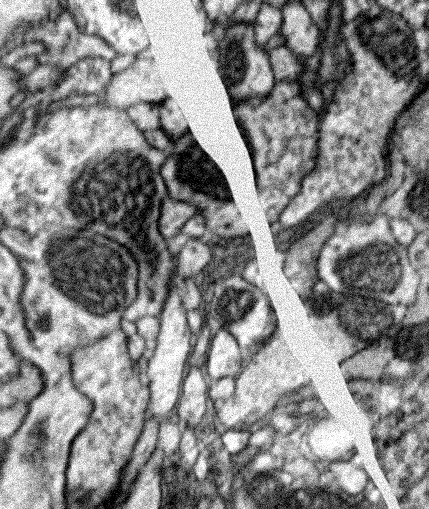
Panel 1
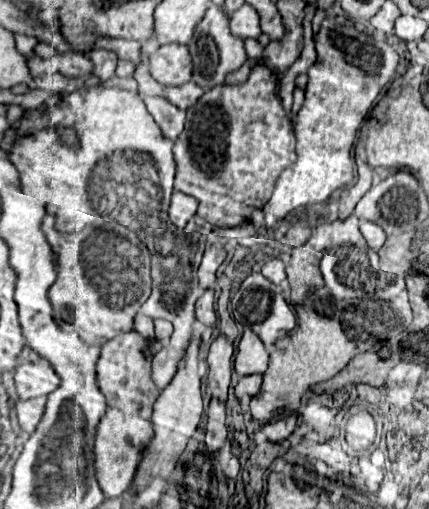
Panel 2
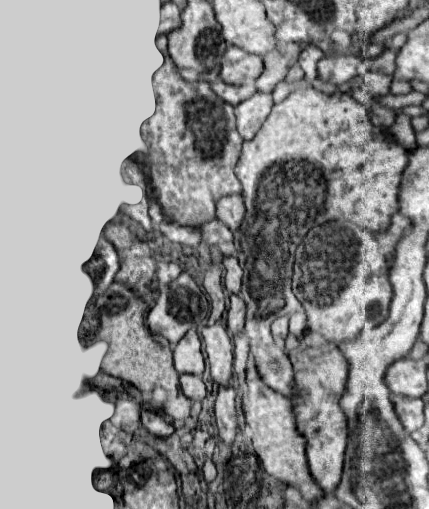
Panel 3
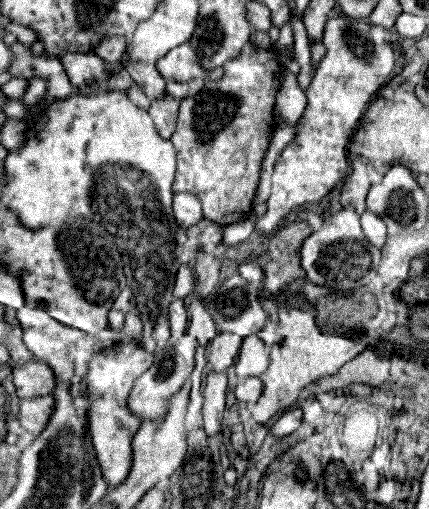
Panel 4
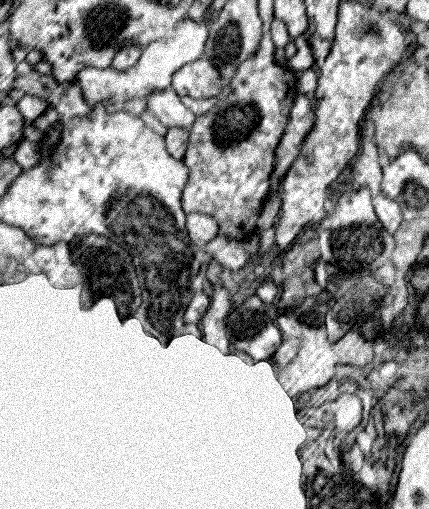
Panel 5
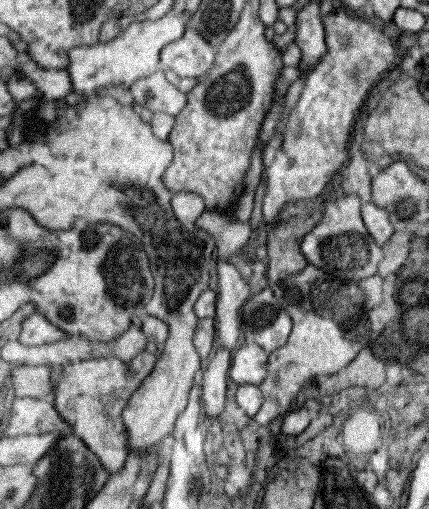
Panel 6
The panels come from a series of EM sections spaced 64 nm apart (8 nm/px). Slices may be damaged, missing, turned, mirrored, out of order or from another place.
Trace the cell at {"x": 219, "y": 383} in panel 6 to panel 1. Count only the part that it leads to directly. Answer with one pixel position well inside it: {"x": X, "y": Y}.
{"x": 188, "y": 449}

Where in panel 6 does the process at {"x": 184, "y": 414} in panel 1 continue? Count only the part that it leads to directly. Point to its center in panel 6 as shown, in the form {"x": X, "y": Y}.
{"x": 233, "y": 291}

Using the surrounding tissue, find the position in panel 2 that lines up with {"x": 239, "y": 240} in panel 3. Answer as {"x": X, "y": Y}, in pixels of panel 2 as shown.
{"x": 201, "y": 241}

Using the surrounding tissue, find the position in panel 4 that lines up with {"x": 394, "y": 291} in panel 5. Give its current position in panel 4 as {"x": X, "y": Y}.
{"x": 382, "y": 307}

